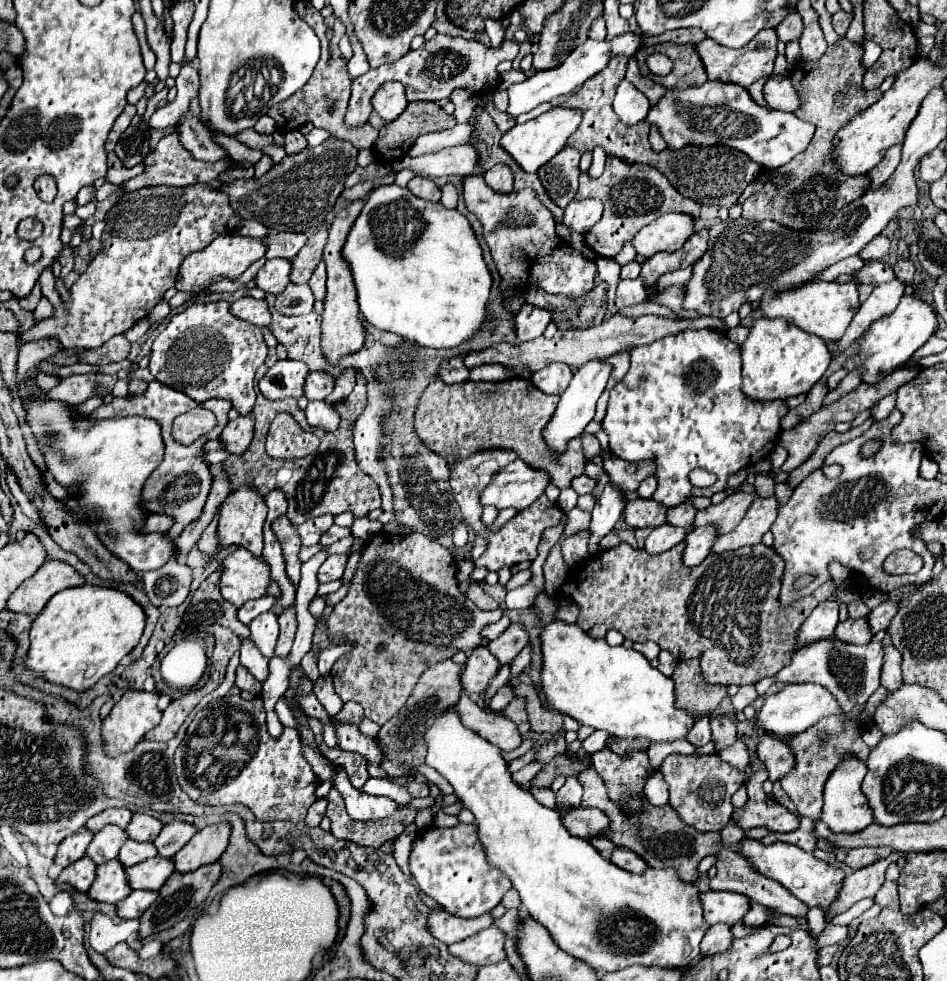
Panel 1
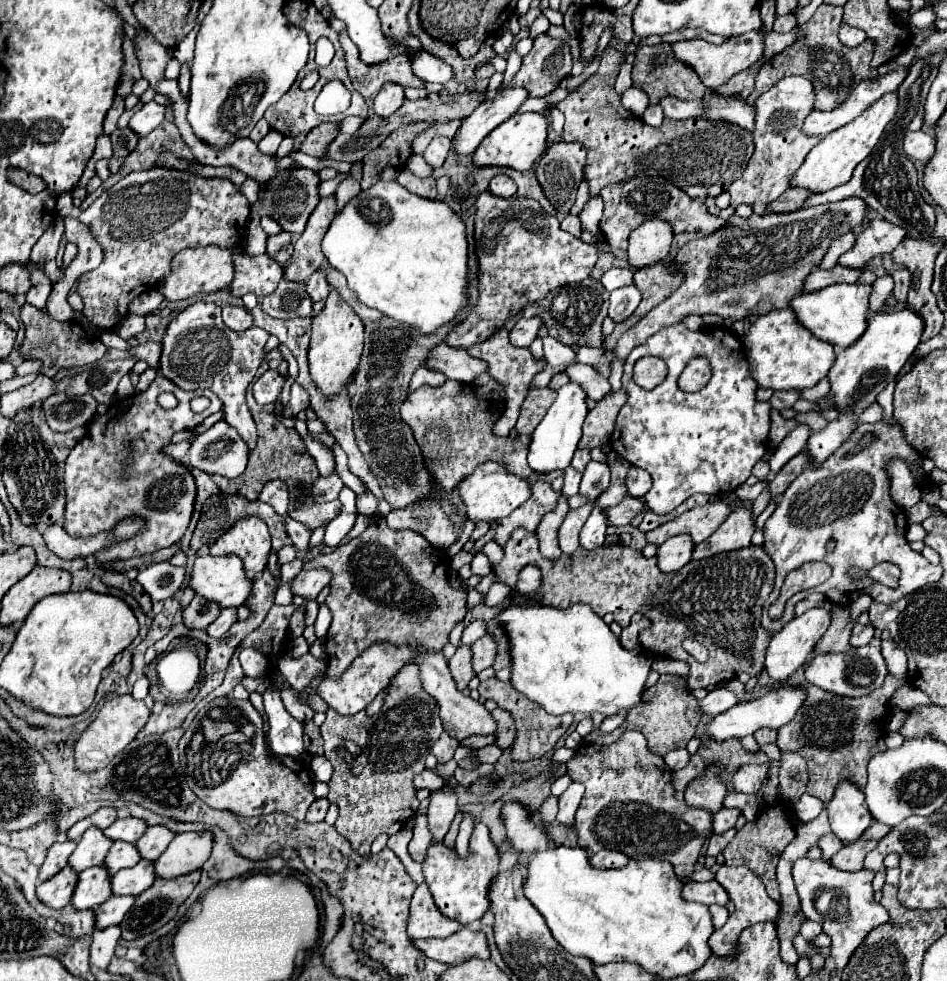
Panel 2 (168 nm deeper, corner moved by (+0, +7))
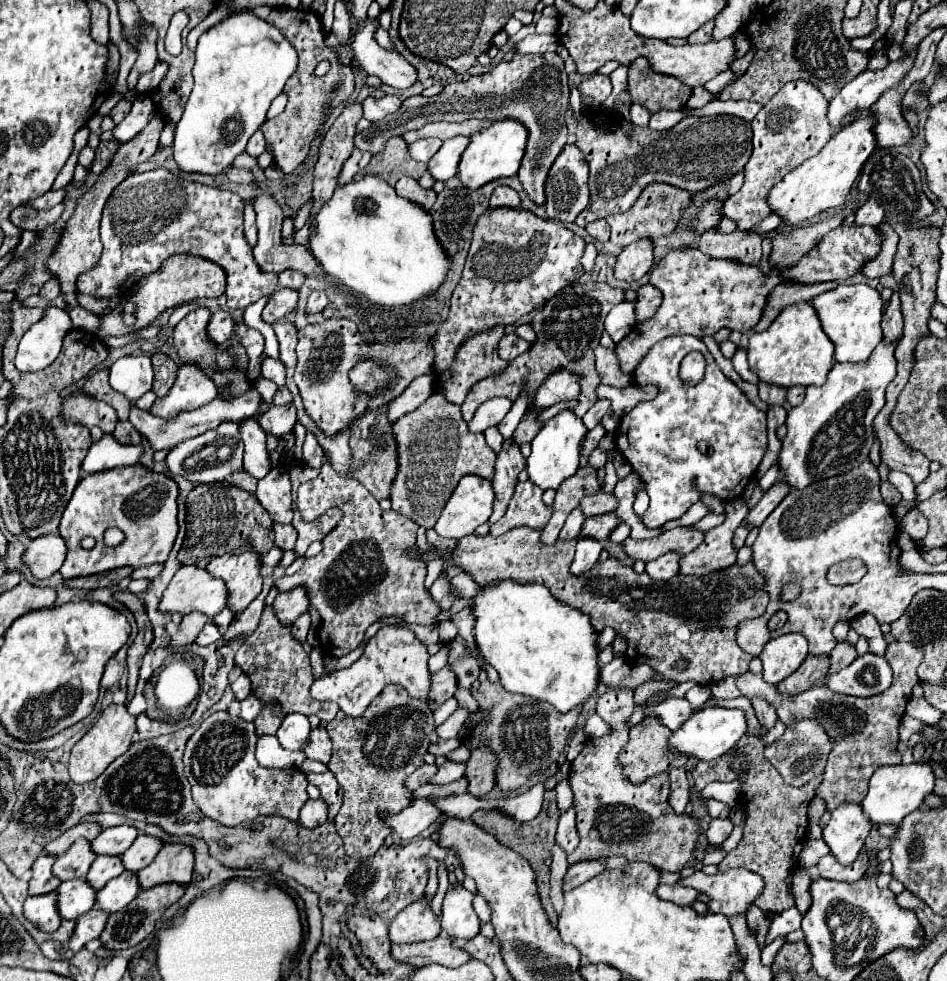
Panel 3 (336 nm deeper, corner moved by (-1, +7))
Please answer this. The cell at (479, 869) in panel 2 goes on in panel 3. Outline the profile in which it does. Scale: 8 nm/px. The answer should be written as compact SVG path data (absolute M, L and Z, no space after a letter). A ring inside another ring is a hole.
M462 883L448 887L442 901L442 931L452 939L472 939L480 931L480 919L472 907L474 893L466 891Z

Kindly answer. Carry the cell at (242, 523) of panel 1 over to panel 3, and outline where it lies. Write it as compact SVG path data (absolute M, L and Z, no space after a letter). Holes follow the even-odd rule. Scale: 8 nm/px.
M242 545L240 549L234 549L232 553L214 557L206 569L214 577L220 577L228 583L228 607L234 613L240 613L248 607L250 601L254 601L262 591L262 555L256 553L250 545Z

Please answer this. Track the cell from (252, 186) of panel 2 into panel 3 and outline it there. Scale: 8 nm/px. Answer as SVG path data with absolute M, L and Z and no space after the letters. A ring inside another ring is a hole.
M246 203L244 209L244 231L250 245L256 245L256 213L252 203Z

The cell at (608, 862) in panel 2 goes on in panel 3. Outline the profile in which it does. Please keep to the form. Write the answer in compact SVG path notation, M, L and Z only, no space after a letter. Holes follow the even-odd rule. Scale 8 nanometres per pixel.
M604 859L574 863L572 867L568 867L568 873L564 877L564 891L566 889L574 889L574 887L586 883L588 879L592 879L598 873L602 873L604 869L606 869L606 861Z

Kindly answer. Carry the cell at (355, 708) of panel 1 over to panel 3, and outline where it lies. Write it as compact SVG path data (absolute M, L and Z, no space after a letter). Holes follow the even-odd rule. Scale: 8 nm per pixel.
M388 685L362 717L346 717L338 711L326 725L334 745L328 769L334 771L344 789L344 803L334 823L350 857L358 861L372 857L382 847L386 835L392 835L382 813L394 815L412 803L412 791L404 787L404 781L424 765L434 729L434 715L428 703L408 697L408 691L400 689L400 685Z

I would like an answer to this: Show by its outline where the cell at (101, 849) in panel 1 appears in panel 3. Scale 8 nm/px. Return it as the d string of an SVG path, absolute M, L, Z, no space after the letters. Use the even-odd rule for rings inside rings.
M76 839L66 853L56 857L52 871L60 881L86 877L94 859L96 859L96 853L92 853L90 843L86 839Z

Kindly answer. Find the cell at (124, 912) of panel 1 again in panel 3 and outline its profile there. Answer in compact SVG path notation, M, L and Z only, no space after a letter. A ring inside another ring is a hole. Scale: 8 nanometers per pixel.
M92 909L84 917L78 917L76 929L74 929L74 935L72 935L68 947L72 951L80 951L88 941L100 937L106 923L108 923L108 913L100 913L100 909Z

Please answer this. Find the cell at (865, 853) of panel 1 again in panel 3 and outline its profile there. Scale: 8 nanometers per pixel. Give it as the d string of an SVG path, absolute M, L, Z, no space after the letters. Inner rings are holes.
M864 851L852 865L840 865L836 857L832 857L830 853L818 861L820 877L834 879L834 881L848 881L848 883L858 881L866 873L866 869L868 869L868 855Z

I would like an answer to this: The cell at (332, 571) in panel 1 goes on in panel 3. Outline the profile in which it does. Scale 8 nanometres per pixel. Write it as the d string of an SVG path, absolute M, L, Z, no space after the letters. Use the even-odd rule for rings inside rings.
M298 585L296 589L290 589L288 593L278 593L272 607L274 607L280 623L294 623L310 607L308 589Z

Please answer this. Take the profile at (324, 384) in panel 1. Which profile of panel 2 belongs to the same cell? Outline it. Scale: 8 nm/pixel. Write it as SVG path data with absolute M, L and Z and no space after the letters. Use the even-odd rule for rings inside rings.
M291 385L291 397L287 401L287 405L281 409L283 417L295 417L301 409L307 409L307 393L303 389L299 389L299 385Z

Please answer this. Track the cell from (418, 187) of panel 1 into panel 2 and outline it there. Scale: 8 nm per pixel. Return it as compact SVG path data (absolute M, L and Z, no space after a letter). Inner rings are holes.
M401 171L397 175L397 183L401 183L407 191L425 197L425 199L437 199L437 191L435 191L435 177L427 177L427 179L419 179L415 177L411 171Z

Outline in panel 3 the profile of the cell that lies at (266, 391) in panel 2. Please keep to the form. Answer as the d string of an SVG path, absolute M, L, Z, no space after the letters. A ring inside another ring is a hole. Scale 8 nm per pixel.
M250 389L248 393L244 393L242 397L232 399L232 401L224 401L224 399L216 397L214 401L210 401L208 405L204 405L204 407L200 407L200 409L180 413L180 415L178 415L176 419L172 419L172 421L164 421L164 419L160 419L160 417L150 415L148 411L142 411L142 409L134 407L134 409L130 411L130 423L132 423L142 435L146 435L146 439L150 441L150 447L152 447L154 451L172 449L174 445L178 445L178 443L182 443L182 441L186 441L186 439L192 439L192 437L196 437L196 435L202 435L202 433L208 431L208 429L216 429L222 421L240 421L240 419L244 419L244 417L256 415L258 409L260 409L260 405L262 405L262 401L264 401L262 395L260 395L256 389Z

